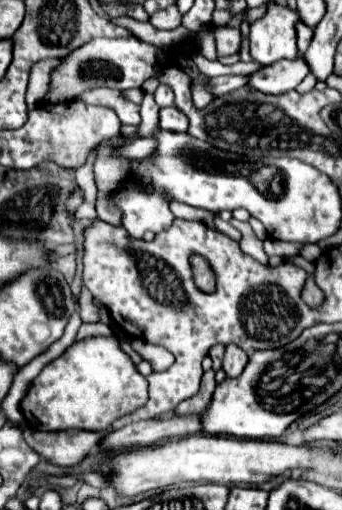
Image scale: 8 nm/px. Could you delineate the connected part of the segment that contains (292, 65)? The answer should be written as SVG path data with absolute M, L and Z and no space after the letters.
M303 58L295 60L279 60L271 66L263 66L257 72L247 76L247 86L263 92L263 94L283 94L293 90L305 76L309 68Z

